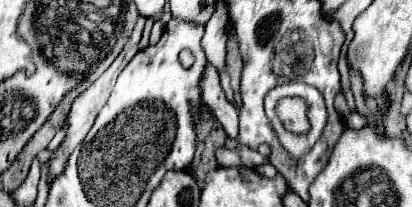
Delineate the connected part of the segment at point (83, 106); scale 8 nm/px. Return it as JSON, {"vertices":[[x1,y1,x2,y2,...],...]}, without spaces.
{"vertices":[[139,17,139,19,137,19,137,25,135,25,135,29,133,29,133,33,131,33,131,37,129,37,129,41,127,41,127,45,125,45,123,51,119,53,119,57,111,63,111,67,109,67,89,89,85,89,85,91,73,101,71,111,69,111,69,131,67,131,67,137,65,137,65,141,63,141,61,149,57,151,57,155,51,159,51,167,49,167,51,179,55,179,55,177,63,171,63,167,65,167,65,163,67,163,67,157,69,157,69,155,73,153,73,149,85,139,85,135,87,135,89,129,93,127,93,121,95,121,97,113,101,111,101,107,103,107,105,101,109,99,109,93,111,93,111,89,113,89,113,85,115,85,115,79,117,79,117,75,121,73,123,65,127,65,127,63,131,61,131,57,139,51,139,41,141,41,141,35,143,35,143,25,145,25,145,17]]}

